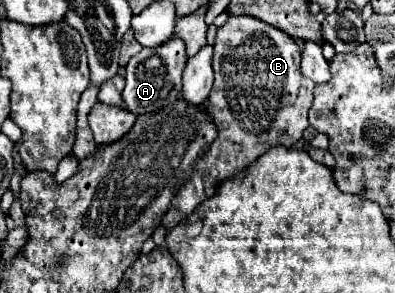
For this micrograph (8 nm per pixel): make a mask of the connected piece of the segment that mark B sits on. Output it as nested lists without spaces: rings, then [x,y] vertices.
[[[231,16],[227,24],[217,30],[213,48],[215,48],[213,52],[215,84],[209,98],[203,102],[203,106],[209,112],[209,118],[213,120],[213,124],[217,126],[219,136],[215,138],[213,146],[197,160],[193,174],[179,186],[169,210],[161,220],[167,230],[171,230],[171,226],[177,226],[177,222],[185,222],[185,218],[189,218],[189,214],[193,214],[193,210],[205,198],[217,192],[219,182],[235,178],[259,156],[263,156],[271,146],[291,148],[303,136],[303,130],[309,126],[307,112],[313,102],[315,82],[309,82],[309,78],[301,74],[301,68],[299,68],[301,48],[289,34],[251,16]]]

